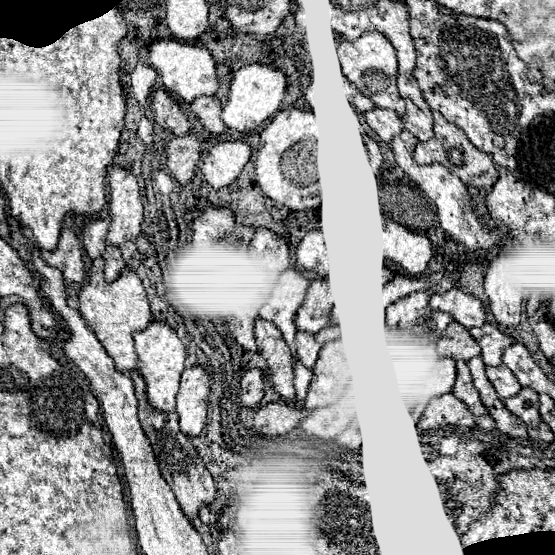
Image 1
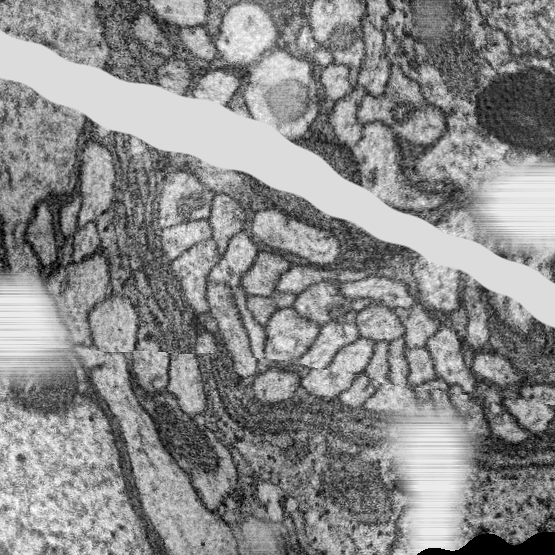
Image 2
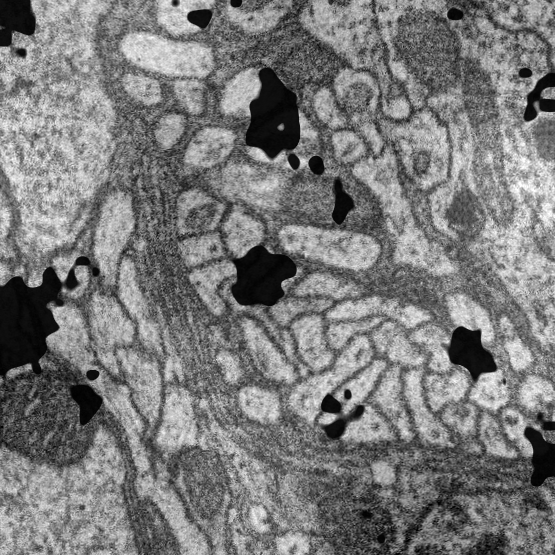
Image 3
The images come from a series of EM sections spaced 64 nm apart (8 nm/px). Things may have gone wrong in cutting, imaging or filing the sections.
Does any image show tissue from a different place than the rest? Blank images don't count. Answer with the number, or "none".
none

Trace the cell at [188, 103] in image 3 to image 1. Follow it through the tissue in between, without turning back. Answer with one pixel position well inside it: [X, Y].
[207, 110]

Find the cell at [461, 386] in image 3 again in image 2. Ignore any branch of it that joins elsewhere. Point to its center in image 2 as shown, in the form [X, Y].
[422, 370]

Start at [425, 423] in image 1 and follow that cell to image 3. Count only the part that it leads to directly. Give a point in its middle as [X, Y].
[368, 427]

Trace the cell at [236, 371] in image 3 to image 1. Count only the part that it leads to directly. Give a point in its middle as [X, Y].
[253, 384]

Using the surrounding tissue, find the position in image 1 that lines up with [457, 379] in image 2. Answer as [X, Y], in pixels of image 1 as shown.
[540, 392]

